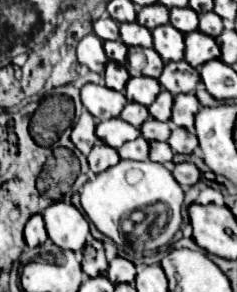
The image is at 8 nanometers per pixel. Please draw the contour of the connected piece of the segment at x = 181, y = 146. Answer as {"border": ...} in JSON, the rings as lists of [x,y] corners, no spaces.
{"border":[[[173,126],[167,144],[169,144],[171,150],[177,152],[177,154],[191,154],[191,152],[197,148],[197,136],[191,134],[191,132],[185,130],[185,128]]]}

